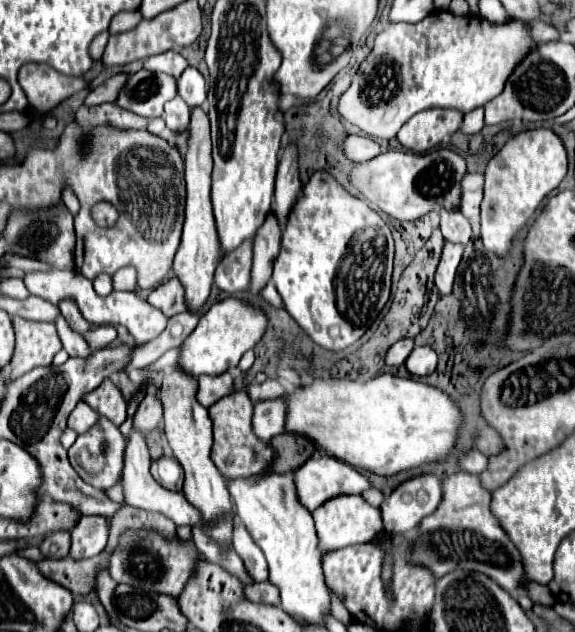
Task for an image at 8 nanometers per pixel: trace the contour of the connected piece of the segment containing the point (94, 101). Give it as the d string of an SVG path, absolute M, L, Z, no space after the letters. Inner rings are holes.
M117 73L113 77L109 77L105 83L101 83L97 89L93 89L87 99L85 99L85 105L101 105L105 101L115 101L117 99L117 93L125 87L125 81L127 81L127 73Z

